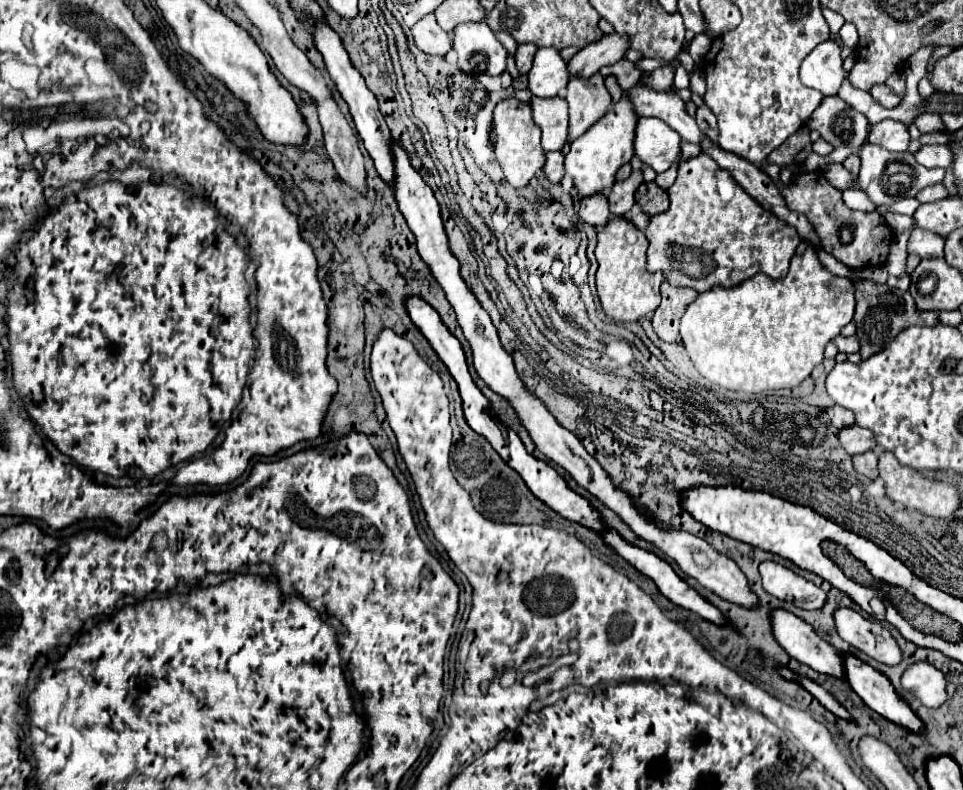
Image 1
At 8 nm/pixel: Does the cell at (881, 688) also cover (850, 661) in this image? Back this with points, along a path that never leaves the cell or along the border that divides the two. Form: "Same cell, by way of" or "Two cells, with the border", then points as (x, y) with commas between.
Same cell, by way of (879, 682), (855, 671)

